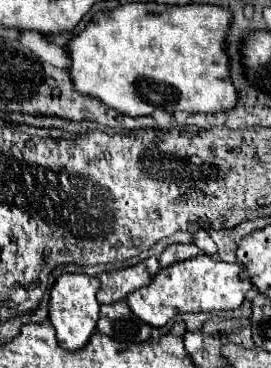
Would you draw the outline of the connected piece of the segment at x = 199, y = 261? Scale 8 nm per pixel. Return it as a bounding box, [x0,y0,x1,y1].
[125,256,253,326]

